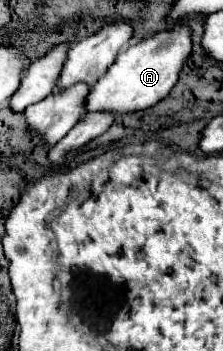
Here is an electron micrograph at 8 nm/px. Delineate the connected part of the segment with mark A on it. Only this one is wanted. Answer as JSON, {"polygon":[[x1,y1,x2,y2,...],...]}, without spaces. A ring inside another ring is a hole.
{"polygon":[[182,21,182,25,170,27,166,31,128,45,118,53,114,65,106,71,106,75,100,77,98,83,92,87,90,97,86,101,86,111,112,111,114,115,122,115,152,107,154,103,164,99,176,85,182,65,190,57,190,53,192,29,186,21]]}

